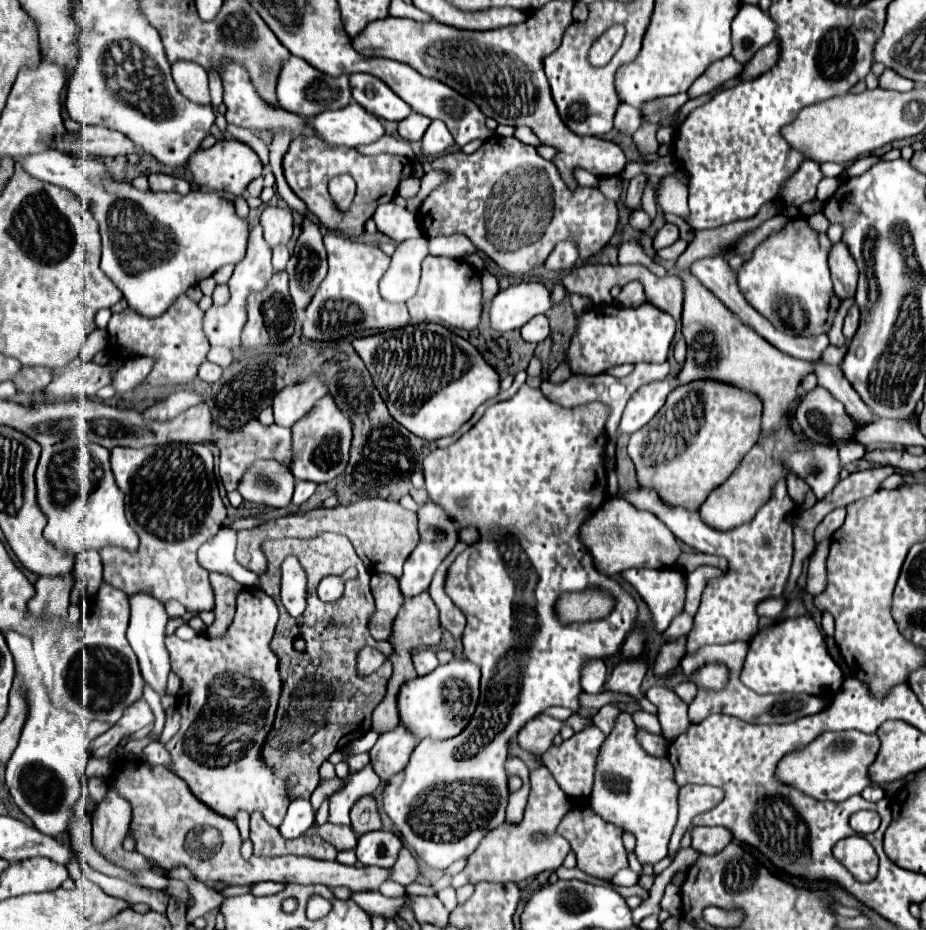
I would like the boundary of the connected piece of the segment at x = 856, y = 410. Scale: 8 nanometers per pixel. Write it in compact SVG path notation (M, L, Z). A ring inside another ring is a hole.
M816 364L816 376L818 376L818 386L828 388L830 394L834 394L834 398L838 398L844 404L846 412L850 412L850 416L854 416L854 420L858 420L858 424L862 424L862 428L874 422L874 414L870 412L870 408L866 408L866 404L854 392L850 382L842 376L840 366Z

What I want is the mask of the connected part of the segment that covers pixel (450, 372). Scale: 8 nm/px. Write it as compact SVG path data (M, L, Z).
M410 324L398 330L384 330L374 336L354 338L352 344L362 356L368 372L372 374L374 386L386 402L390 416L426 442L436 442L438 438L452 436L464 422L470 420L480 404L496 398L500 388L500 376L484 360L484 356L462 336L454 334L448 328L442 328L442 324Z

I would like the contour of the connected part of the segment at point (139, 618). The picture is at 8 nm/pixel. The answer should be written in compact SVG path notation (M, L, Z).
M144 592L142 594L134 594L134 596L128 596L128 602L130 602L130 628L128 628L128 642L132 646L132 650L136 652L138 656L138 662L140 662L140 670L142 670L142 676L144 680L160 694L164 696L164 688L166 688L166 678L168 678L168 672L170 672L170 656L168 656L168 650L164 646L164 628L166 628L166 622L168 622L168 614L166 614L166 608L160 600L154 600L154 596L146 596Z

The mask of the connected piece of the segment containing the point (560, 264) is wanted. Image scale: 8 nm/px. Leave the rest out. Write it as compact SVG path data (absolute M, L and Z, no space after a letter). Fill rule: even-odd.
M562 240L562 244L558 244L554 248L554 252L550 254L550 258L546 260L544 268L548 272L566 272L566 268L570 270L578 260L578 248L574 248L572 240Z

